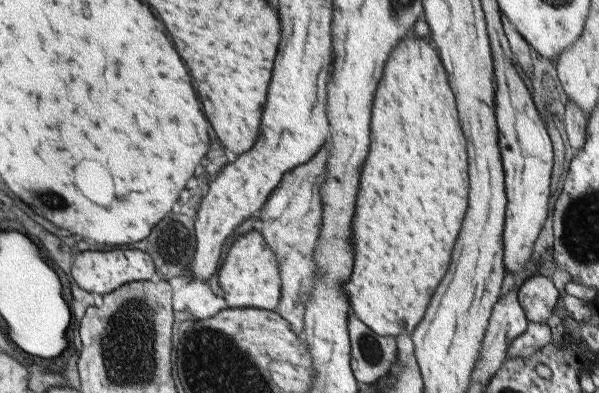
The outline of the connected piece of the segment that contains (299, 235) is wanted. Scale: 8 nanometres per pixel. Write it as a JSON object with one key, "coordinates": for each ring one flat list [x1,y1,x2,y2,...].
{"coordinates":[[320,149,310,161,293,167,283,174,279,185,272,190,264,202,258,218,258,231,264,237,264,243,276,255,279,264,280,303,274,311,283,316,297,336,304,328,304,302,312,290,316,263,312,261,312,250,316,249,316,236,322,229,322,209,320,184,324,180,328,149]]}

